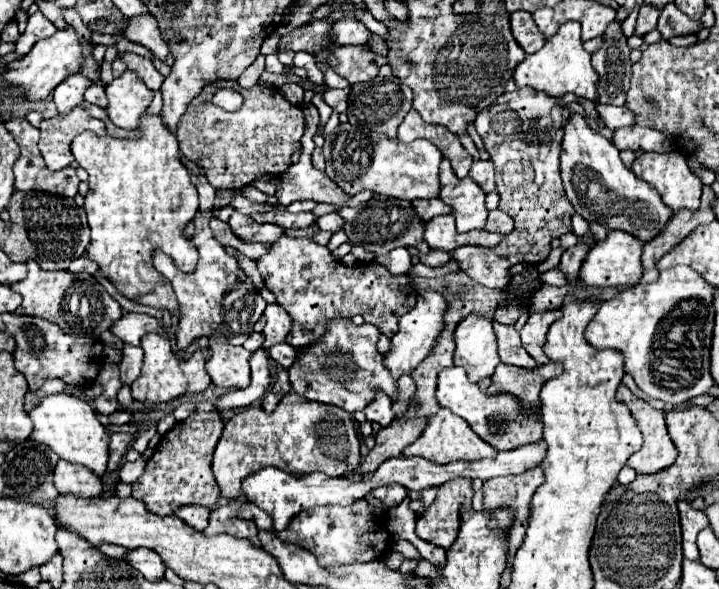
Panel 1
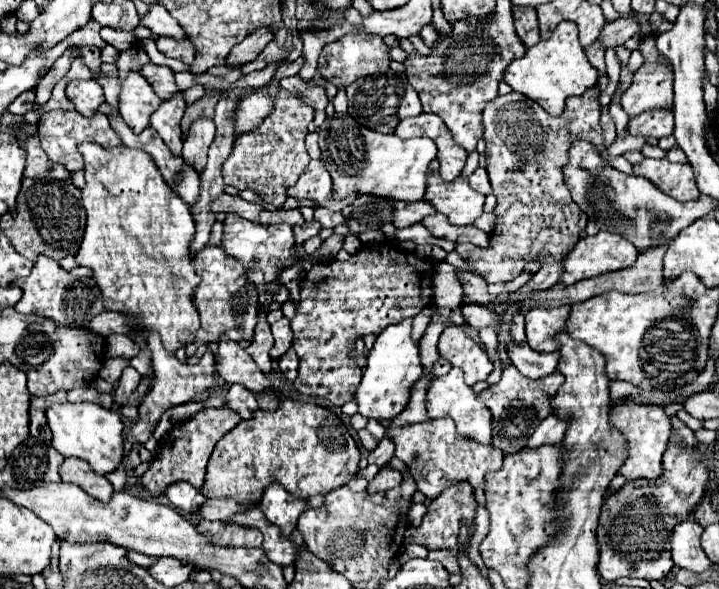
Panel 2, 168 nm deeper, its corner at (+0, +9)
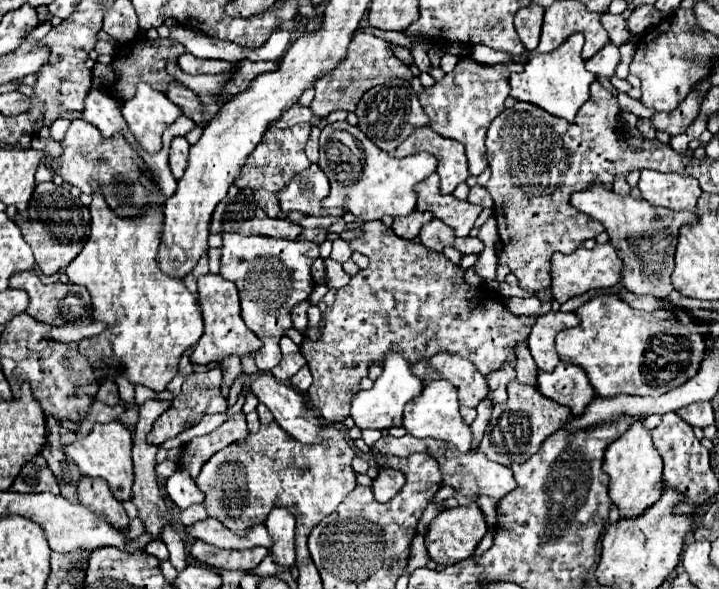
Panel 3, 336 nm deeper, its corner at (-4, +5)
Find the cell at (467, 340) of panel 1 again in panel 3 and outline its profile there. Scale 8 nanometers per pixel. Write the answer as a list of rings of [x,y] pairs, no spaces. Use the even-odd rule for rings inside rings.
[[[436,353],[430,359],[432,367],[442,373],[444,379],[454,383],[460,393],[460,403],[468,407],[476,407],[488,393],[486,377],[476,371],[476,365],[470,359],[464,359],[462,355],[448,355],[448,353]]]

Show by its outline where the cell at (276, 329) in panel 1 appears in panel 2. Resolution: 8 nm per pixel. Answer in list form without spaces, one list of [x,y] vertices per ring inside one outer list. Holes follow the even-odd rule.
[[[282,317],[278,323],[272,325],[272,335],[276,339],[270,355],[274,361],[278,361],[290,347],[292,347],[292,329],[290,329],[290,321],[286,317]]]

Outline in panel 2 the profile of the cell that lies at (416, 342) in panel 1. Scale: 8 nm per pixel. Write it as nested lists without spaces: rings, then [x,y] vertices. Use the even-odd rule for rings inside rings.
[[[404,319],[404,323],[386,327],[372,351],[368,353],[368,365],[362,375],[362,383],[358,385],[354,393],[354,401],[358,403],[358,413],[364,417],[374,419],[394,419],[398,413],[402,413],[410,399],[410,389],[422,375],[418,345],[410,337],[412,319]]]

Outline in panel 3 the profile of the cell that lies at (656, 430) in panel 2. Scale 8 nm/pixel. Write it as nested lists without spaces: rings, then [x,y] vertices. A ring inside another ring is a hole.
[[[642,419],[634,421],[622,437],[618,437],[612,445],[608,445],[608,449],[604,453],[602,469],[610,477],[610,485],[608,485],[610,499],[618,505],[620,515],[628,515],[628,517],[640,515],[646,507],[654,505],[662,495],[662,489],[664,489],[662,459],[652,443],[650,429],[644,427]]]

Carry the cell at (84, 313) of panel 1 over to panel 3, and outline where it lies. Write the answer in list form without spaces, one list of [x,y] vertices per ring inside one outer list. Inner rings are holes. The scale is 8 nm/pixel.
[[[24,271],[24,273],[16,273],[12,275],[10,279],[10,287],[12,289],[24,289],[30,297],[30,305],[26,309],[28,315],[48,323],[48,325],[72,325],[72,323],[92,323],[92,299],[90,299],[90,293],[84,289],[80,291],[80,287],[76,285],[70,285],[70,283],[52,283],[52,285],[44,285],[40,281],[40,277],[32,271]]]

